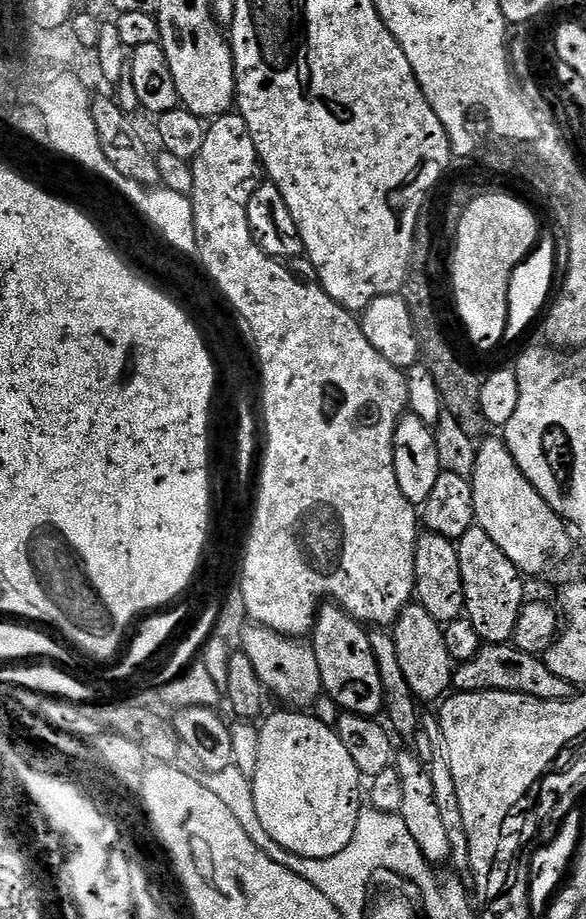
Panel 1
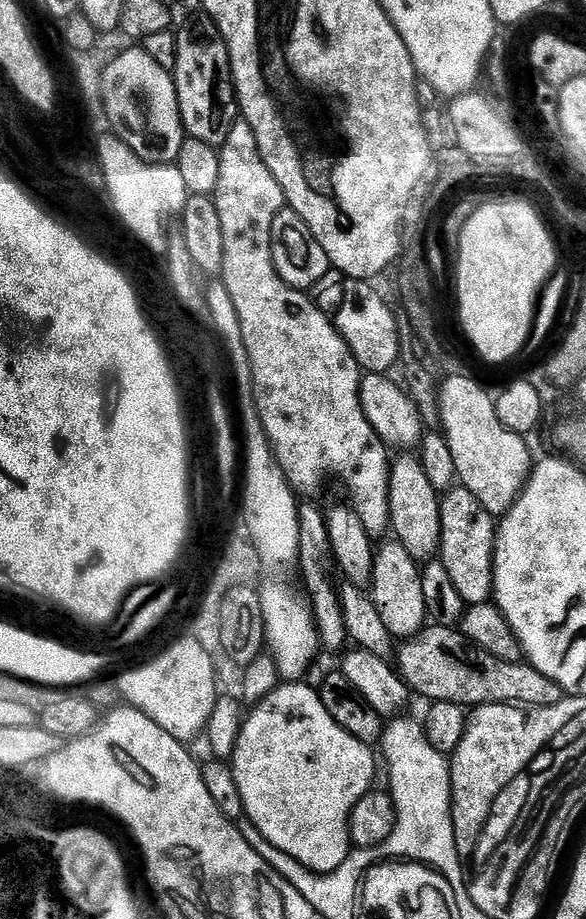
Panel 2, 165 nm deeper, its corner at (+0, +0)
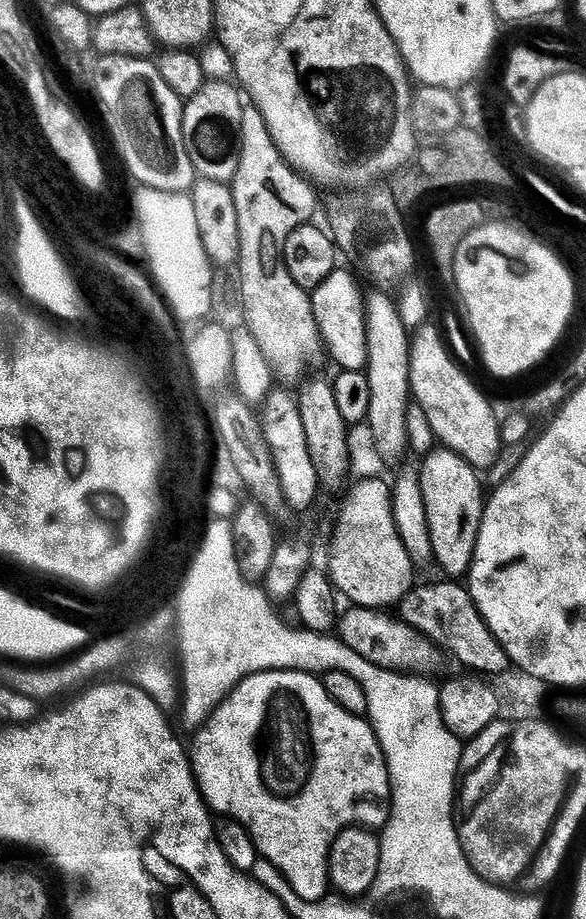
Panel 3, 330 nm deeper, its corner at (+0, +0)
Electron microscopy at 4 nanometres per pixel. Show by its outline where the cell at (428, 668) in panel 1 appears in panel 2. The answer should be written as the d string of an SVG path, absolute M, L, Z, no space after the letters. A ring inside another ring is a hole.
M391 542L376 552L370 597L381 614L386 630L393 638L411 638L424 631L429 619L423 593L421 565L397 542Z

